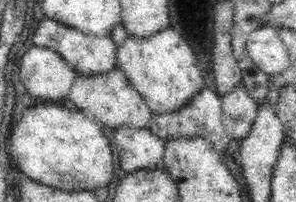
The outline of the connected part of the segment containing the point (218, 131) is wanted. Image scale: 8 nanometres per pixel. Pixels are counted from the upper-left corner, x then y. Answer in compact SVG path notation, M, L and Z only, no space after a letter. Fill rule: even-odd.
M205 86L182 109L168 114L152 113L148 129L165 142L169 137L205 137L209 139L209 145L212 145L213 149L223 153L230 145L231 135L226 131L222 122L222 112L219 94Z

